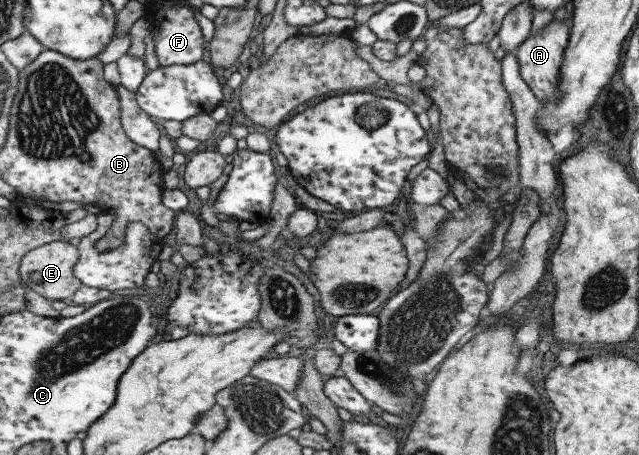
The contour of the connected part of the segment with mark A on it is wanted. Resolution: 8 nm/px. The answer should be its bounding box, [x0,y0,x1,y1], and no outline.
[515,20,568,103]

